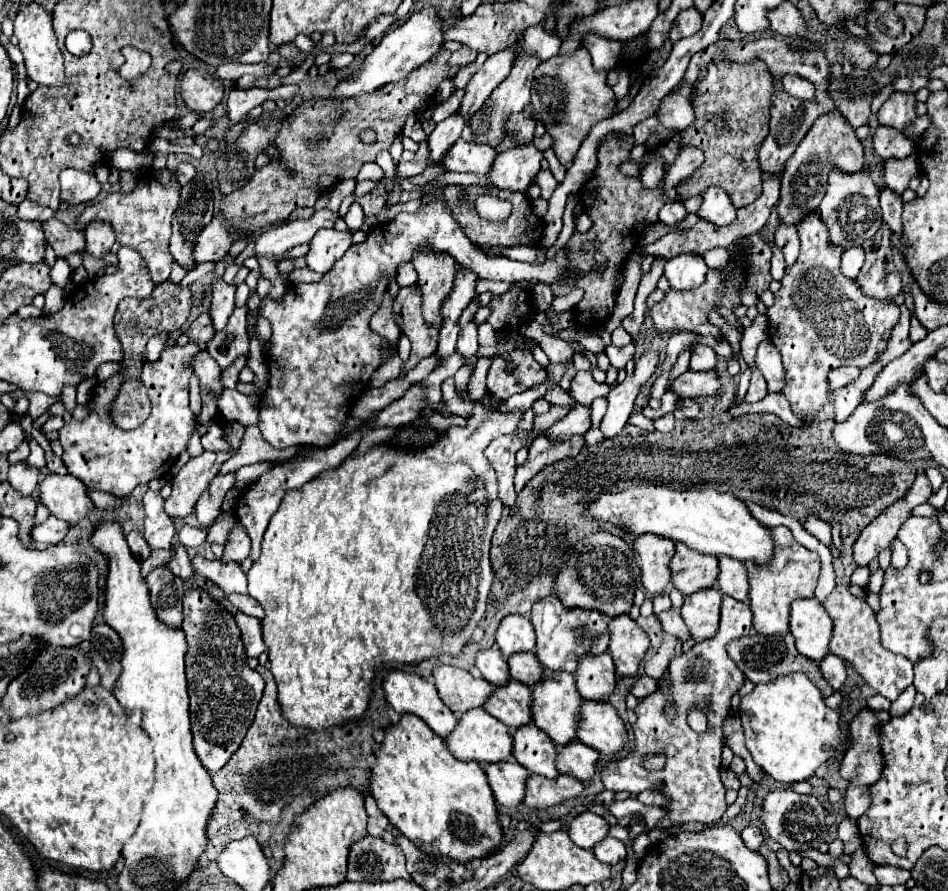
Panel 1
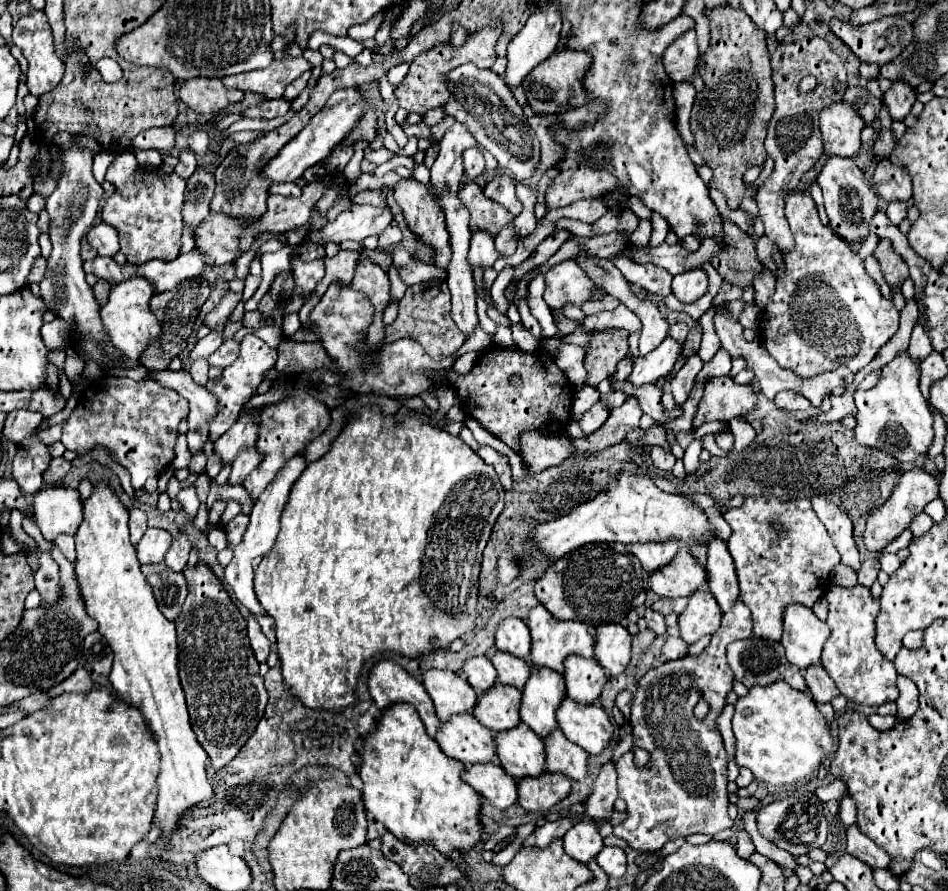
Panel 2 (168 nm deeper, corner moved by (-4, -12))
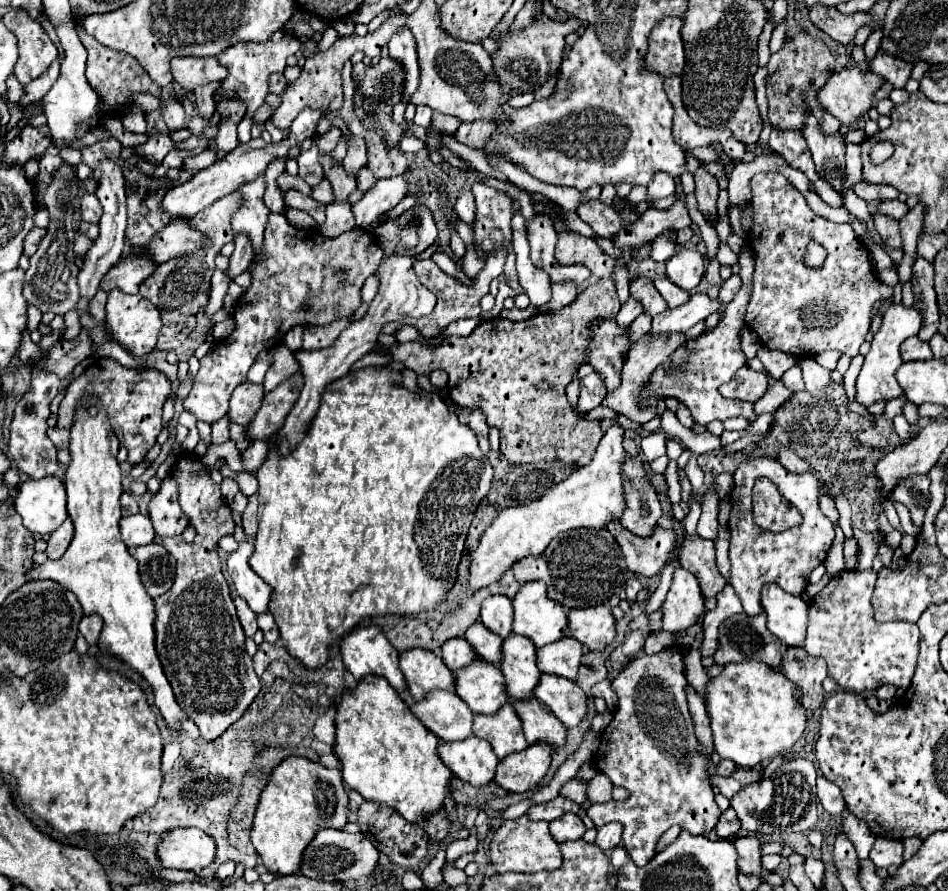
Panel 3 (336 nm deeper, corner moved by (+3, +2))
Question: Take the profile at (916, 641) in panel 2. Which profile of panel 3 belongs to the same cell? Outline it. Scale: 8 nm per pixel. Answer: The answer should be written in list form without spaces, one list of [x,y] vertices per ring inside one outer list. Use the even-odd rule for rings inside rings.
[[[872,569],[842,571],[834,575],[810,601],[810,621],[804,649],[810,655],[822,657],[828,663],[828,677],[852,693],[874,691],[886,683],[906,689],[914,675],[916,655],[919,653],[920,631],[916,623],[874,621],[870,603],[874,583],[876,573]]]

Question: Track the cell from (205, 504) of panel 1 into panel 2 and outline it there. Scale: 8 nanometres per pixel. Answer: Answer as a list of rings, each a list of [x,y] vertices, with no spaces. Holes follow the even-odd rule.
[[[247,447],[245,451],[241,451],[241,455],[237,455],[237,459],[233,461],[233,471],[229,477],[229,485],[237,485],[243,483],[245,477],[261,463],[261,453],[257,451],[257,447]]]

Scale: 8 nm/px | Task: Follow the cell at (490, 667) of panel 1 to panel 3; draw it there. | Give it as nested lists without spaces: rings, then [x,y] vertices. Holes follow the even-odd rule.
[[[452,639],[442,645],[442,659],[456,673],[462,667],[470,665],[476,659],[476,653],[470,649],[470,643],[466,639]]]

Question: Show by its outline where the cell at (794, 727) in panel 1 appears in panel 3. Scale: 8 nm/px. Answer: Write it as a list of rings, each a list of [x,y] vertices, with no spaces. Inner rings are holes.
[[[744,661],[744,663],[730,663],[724,667],[722,675],[714,677],[708,683],[708,713],[712,723],[712,735],[714,735],[714,751],[722,759],[732,759],[742,769],[754,769],[762,761],[770,761],[782,753],[792,751],[796,741],[804,735],[806,729],[806,709],[796,697],[798,685],[794,685],[790,679],[786,679],[778,669],[768,667],[766,663],[758,661]]]

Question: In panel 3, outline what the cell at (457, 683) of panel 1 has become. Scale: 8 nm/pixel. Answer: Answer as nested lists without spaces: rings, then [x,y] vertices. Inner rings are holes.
[[[408,649],[400,655],[400,669],[416,701],[424,701],[426,695],[436,689],[454,691],[454,673],[428,649]]]

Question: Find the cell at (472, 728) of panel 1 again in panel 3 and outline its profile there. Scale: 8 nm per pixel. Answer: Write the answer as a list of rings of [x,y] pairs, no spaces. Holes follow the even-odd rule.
[[[454,691],[430,693],[430,697],[426,697],[426,701],[418,701],[410,709],[426,725],[426,729],[436,733],[442,741],[450,741],[450,743],[464,741],[472,735],[472,711],[468,709],[468,705],[462,699],[458,699],[458,695]]]

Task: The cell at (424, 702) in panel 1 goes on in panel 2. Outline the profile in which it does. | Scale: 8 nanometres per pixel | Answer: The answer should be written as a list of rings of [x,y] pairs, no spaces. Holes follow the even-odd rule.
[[[381,659],[369,671],[367,687],[371,699],[377,703],[379,709],[385,709],[389,703],[409,703],[417,709],[429,737],[435,737],[437,727],[441,721],[435,715],[433,703],[425,691],[425,687],[409,675],[403,667],[389,659]]]

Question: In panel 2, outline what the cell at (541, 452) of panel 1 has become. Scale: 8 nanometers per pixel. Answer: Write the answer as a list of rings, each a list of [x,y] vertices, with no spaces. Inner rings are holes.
[[[627,397],[621,407],[615,407],[609,419],[593,435],[585,439],[573,439],[577,451],[603,451],[615,443],[621,443],[629,431],[639,429],[639,419],[643,411],[637,397]]]

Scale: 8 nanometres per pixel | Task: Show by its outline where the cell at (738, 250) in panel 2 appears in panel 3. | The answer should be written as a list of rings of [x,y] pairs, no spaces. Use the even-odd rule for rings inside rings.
[[[700,167],[694,175],[696,179],[696,199],[698,199],[698,209],[702,211],[704,219],[708,225],[712,225],[712,221],[716,219],[716,201],[718,201],[718,181],[706,173],[704,167]]]

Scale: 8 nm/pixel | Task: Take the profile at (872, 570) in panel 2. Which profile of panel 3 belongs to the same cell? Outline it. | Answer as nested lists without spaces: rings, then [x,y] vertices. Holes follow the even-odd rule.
[[[846,539],[844,541],[844,561],[846,561],[846,569],[856,569],[856,565],[858,565],[858,553],[860,553],[860,549],[858,549],[858,543],[856,543],[856,539]]]

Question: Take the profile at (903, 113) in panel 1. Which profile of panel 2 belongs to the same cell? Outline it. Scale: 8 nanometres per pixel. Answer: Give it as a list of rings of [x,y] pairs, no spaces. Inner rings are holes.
[[[893,81],[893,87],[885,93],[885,103],[893,121],[901,121],[915,103],[915,89],[905,81]]]

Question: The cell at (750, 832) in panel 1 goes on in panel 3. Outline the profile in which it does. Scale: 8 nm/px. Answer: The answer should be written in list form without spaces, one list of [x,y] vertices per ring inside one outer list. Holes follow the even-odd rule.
[[[730,807],[730,809],[726,809],[722,815],[720,815],[720,821],[718,821],[718,825],[714,827],[716,829],[716,833],[720,835],[720,837],[724,837],[724,839],[728,839],[728,837],[732,837],[736,831],[740,831],[740,819],[736,817],[736,811]]]

